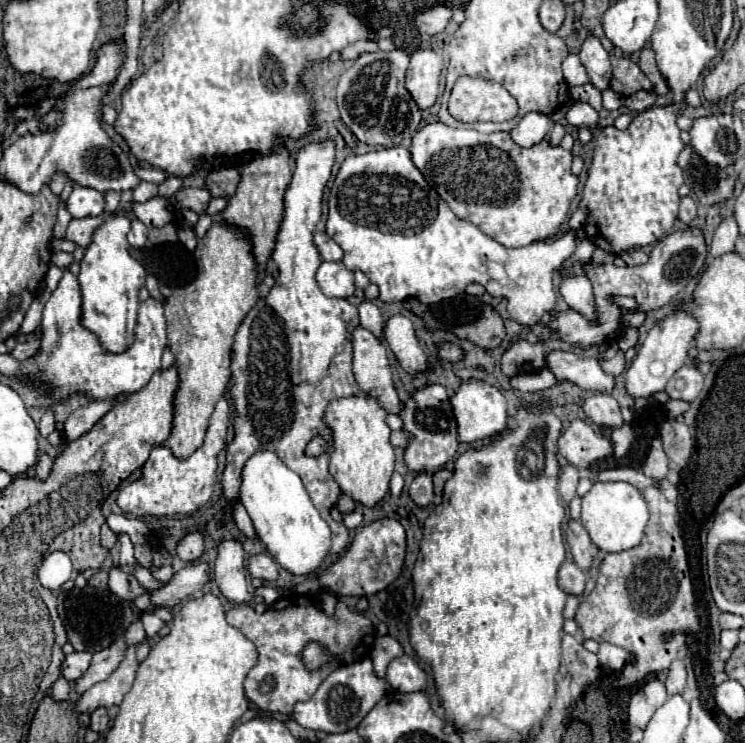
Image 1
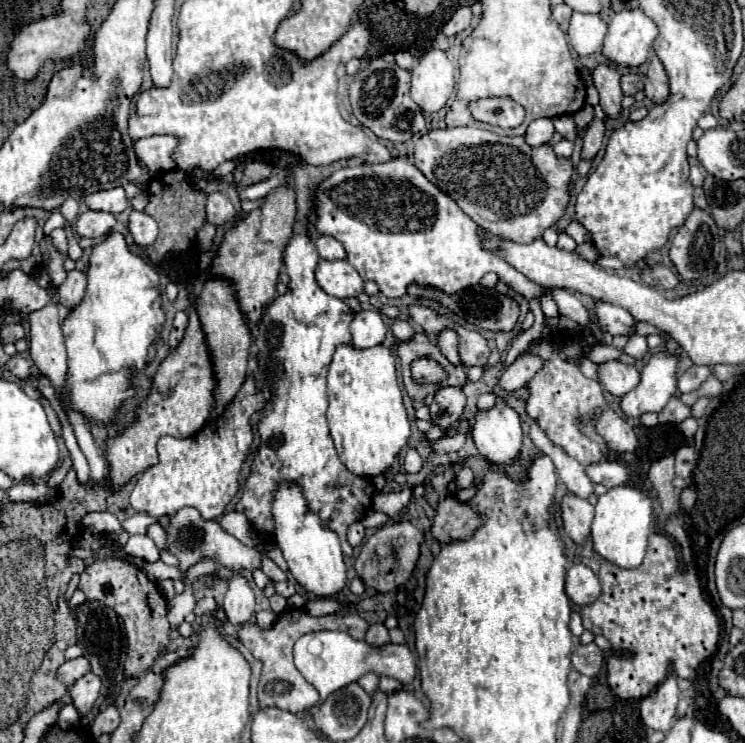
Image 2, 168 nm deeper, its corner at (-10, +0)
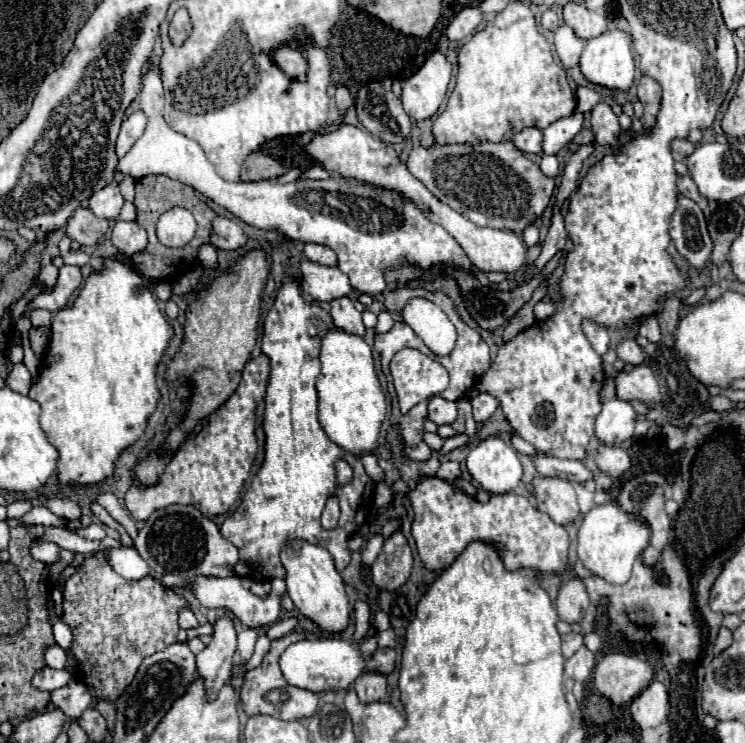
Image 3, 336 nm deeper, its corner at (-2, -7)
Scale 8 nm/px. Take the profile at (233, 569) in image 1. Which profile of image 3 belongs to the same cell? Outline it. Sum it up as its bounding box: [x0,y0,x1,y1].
[196,616,236,702]

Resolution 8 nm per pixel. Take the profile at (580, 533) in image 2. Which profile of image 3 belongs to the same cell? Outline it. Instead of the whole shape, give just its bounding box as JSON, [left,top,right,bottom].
[532,476,580,524]

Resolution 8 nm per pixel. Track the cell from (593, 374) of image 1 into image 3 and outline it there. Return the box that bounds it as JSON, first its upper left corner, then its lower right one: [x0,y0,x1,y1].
[616,366,662,410]

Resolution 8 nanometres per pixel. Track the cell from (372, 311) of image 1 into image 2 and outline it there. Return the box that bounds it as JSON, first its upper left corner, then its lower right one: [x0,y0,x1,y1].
[328,345,410,477]

